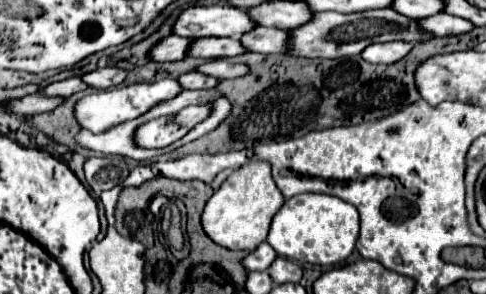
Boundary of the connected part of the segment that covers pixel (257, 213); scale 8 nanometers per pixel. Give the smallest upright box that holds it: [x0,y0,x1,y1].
[201,161,285,251]

